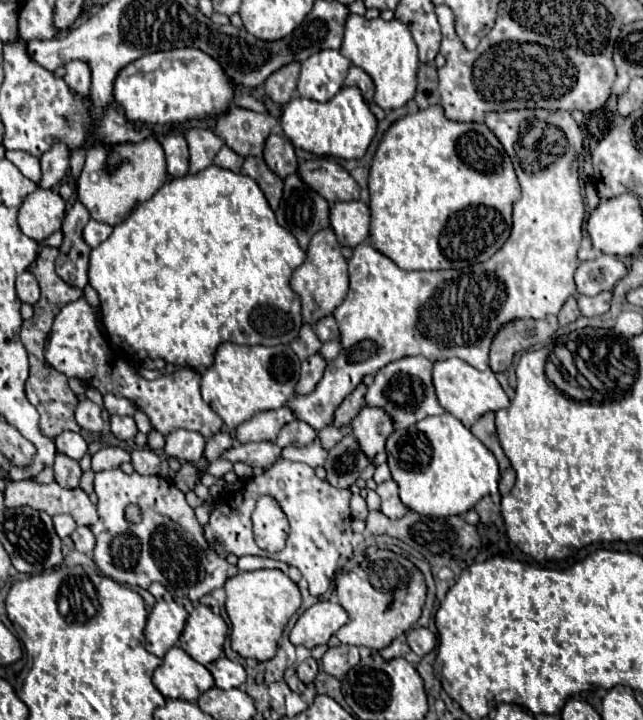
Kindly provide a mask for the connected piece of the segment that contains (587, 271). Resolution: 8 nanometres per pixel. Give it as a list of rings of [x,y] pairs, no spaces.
[[[599,255],[597,259],[583,261],[575,273],[577,293],[597,295],[601,291],[613,291],[615,283],[625,277],[627,267],[615,255]]]

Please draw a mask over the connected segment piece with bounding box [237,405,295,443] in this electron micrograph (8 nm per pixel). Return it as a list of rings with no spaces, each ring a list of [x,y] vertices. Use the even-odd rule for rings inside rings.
[[[283,405],[281,409],[257,413],[255,417],[251,417],[249,421],[245,421],[237,427],[237,441],[241,441],[241,443],[249,443],[249,441],[275,443],[281,427],[293,419],[295,419],[293,411],[287,405]]]

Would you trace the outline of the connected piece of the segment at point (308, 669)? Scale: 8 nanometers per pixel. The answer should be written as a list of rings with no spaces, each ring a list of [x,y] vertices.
[[[309,657],[309,659],[305,659],[303,663],[299,663],[299,665],[297,665],[297,677],[299,677],[305,685],[313,683],[313,679],[317,677],[317,661],[315,661],[313,657]]]

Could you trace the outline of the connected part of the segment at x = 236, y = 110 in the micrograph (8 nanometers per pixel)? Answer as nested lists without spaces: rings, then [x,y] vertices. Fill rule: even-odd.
[[[233,105],[223,117],[217,119],[215,133],[241,157],[259,157],[263,143],[275,125],[277,119],[273,115],[261,115]]]

